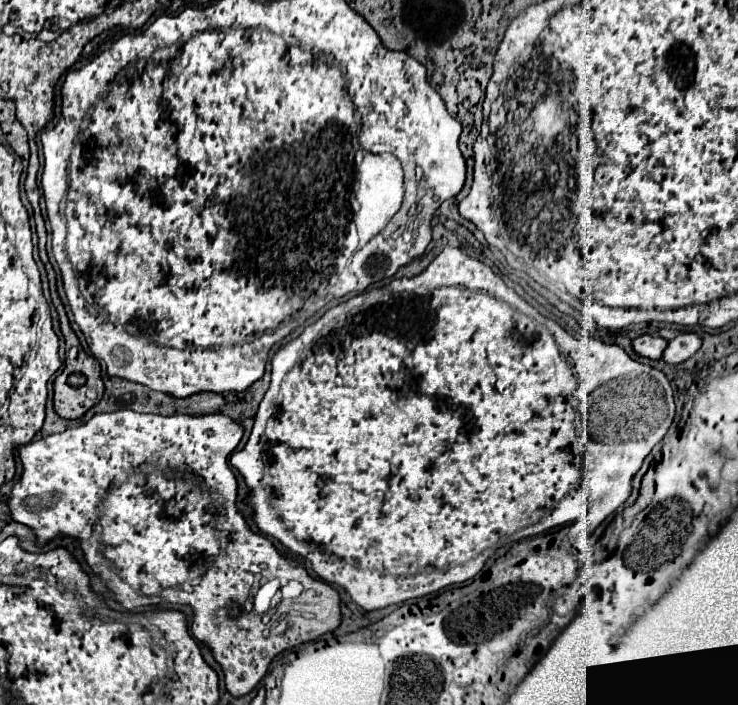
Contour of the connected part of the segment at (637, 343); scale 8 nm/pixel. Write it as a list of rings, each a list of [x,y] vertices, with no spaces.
[[[639,336],[633,340],[633,348],[637,350],[637,354],[645,356],[645,358],[653,358],[653,360],[659,360],[665,352],[665,346],[667,346],[667,340],[661,338],[661,336]]]

